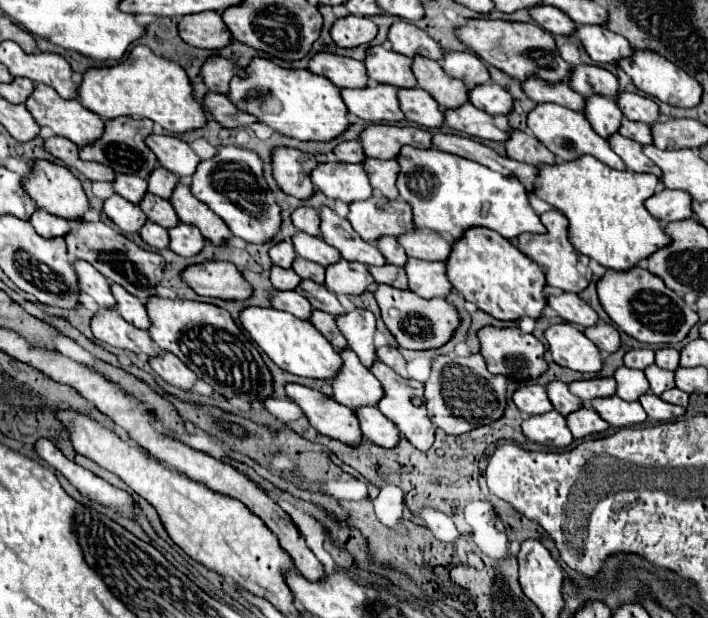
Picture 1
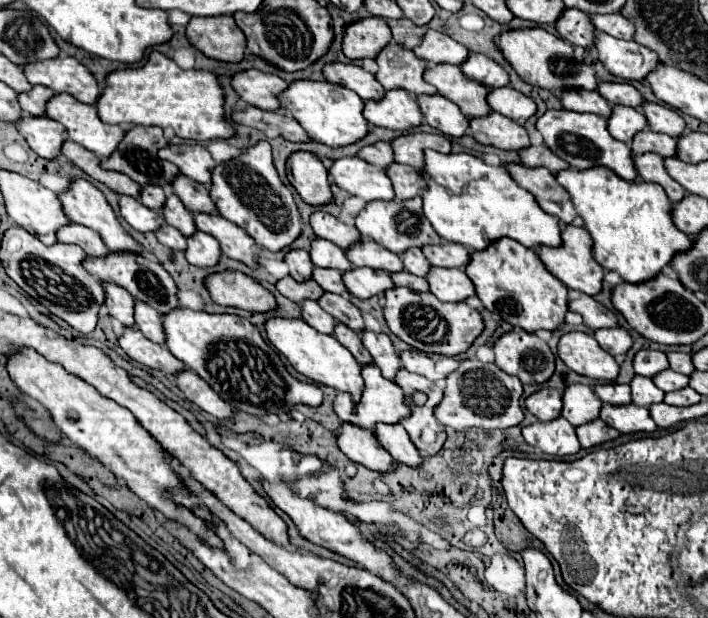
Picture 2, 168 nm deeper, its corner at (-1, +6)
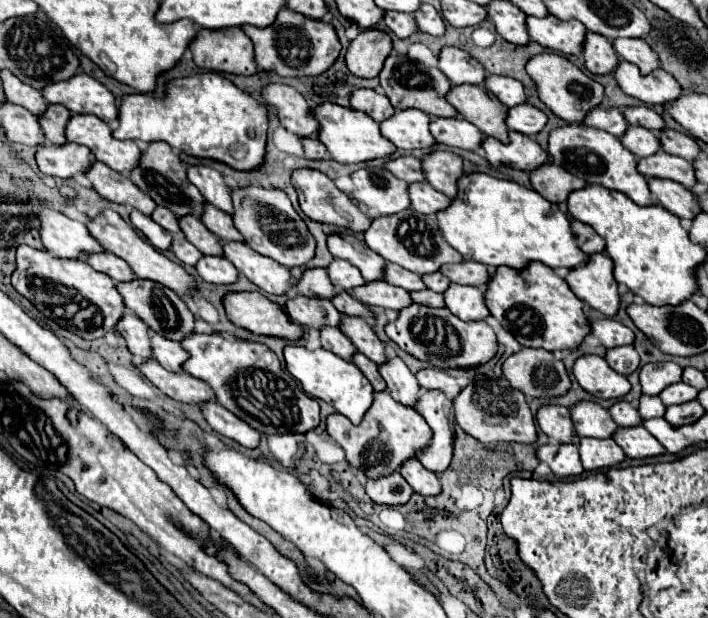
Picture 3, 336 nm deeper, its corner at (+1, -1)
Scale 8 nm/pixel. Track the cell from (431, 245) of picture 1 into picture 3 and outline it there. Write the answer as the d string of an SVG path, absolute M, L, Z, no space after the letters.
M462 260L460 264L444 264L440 266L440 272L448 276L456 284L468 284L468 286L486 286L490 278L490 270L484 264L476 264L472 260Z

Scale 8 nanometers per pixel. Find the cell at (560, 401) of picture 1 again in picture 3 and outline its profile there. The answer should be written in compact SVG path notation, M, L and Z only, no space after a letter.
M580 400L570 408L572 426L578 438L592 436L592 438L610 438L612 432L618 428L616 422L610 418L608 410L602 408L598 402Z

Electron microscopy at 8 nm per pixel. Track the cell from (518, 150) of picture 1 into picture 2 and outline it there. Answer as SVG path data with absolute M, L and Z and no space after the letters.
M532 145L528 149L522 149L520 151L520 157L522 157L522 165L526 165L526 167L546 167L554 175L558 171L570 167L566 161L562 161L560 157L556 157L546 145L540 145L540 147L534 147Z

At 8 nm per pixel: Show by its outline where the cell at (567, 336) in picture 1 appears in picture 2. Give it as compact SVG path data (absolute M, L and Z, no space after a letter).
M582 331L562 335L558 343L558 357L578 375L598 381L614 381L620 371L616 359L606 353L592 335Z

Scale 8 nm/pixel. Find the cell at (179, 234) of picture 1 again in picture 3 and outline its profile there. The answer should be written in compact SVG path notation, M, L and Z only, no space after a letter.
M202 256L196 264L196 272L204 282L212 284L232 284L238 270L224 256Z

